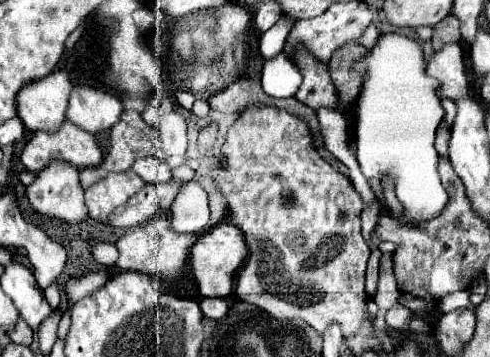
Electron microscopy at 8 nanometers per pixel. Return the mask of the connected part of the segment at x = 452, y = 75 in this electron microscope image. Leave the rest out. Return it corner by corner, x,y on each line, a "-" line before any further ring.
446,44
442,52
436,52
428,62
426,72
436,80
440,80
442,98
458,100
468,96
468,78
460,44

